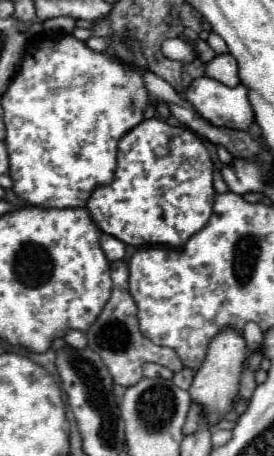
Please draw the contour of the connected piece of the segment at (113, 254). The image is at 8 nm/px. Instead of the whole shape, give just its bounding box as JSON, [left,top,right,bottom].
[100,233,126,261]

